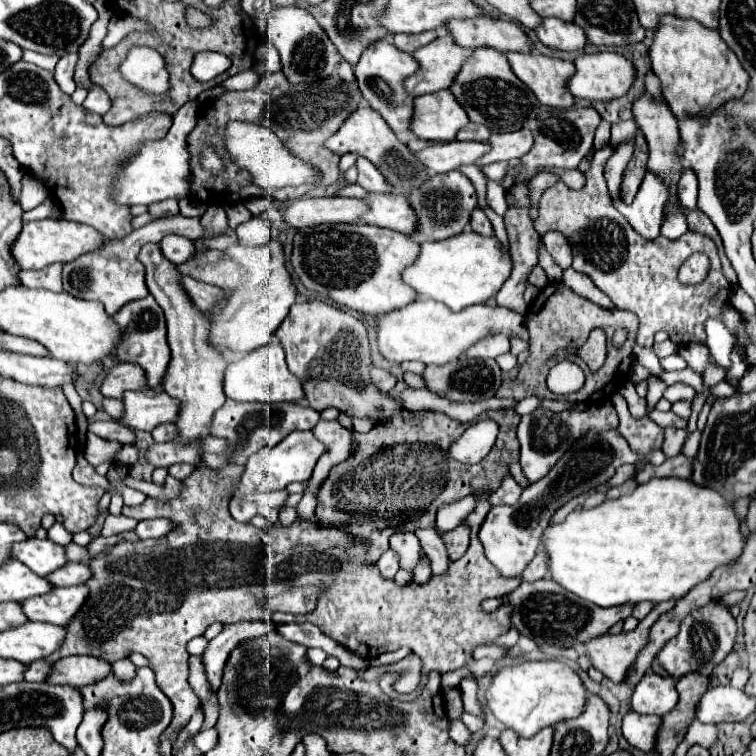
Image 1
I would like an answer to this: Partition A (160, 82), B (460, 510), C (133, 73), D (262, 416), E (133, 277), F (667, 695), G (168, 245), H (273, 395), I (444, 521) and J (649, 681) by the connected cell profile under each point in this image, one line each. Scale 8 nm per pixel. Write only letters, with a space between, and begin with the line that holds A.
A C
B I
D
E
F J
G
H

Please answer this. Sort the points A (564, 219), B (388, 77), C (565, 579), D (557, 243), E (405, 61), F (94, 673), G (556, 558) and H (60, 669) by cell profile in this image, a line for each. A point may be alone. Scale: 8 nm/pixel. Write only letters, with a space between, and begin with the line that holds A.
A
B E
C G
D
F H

